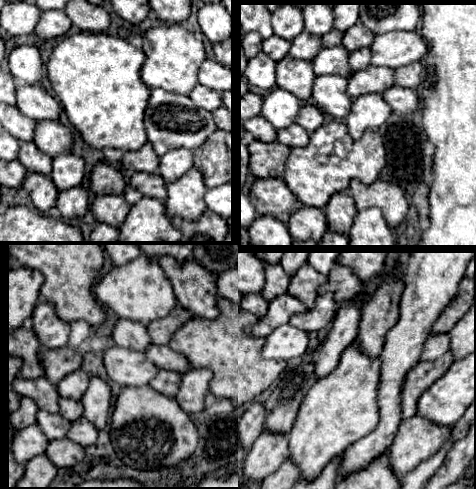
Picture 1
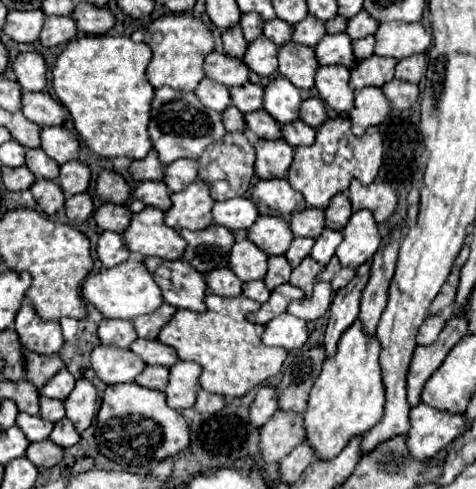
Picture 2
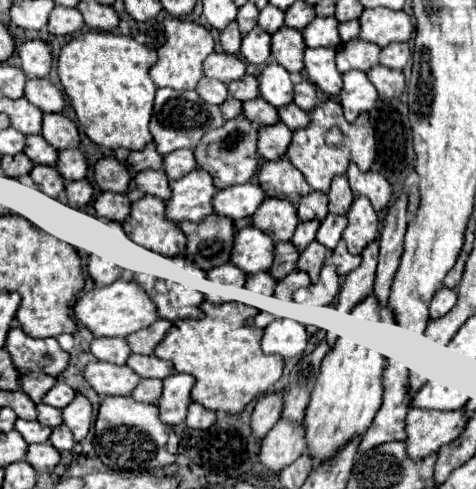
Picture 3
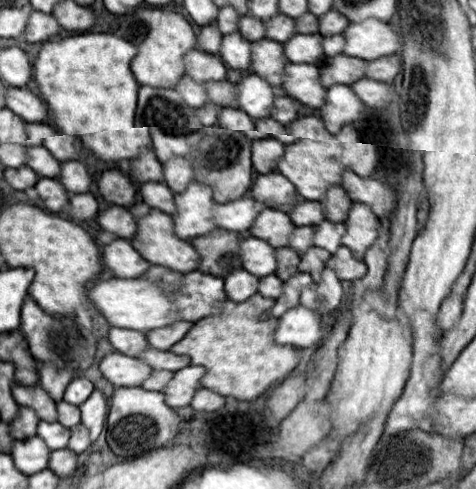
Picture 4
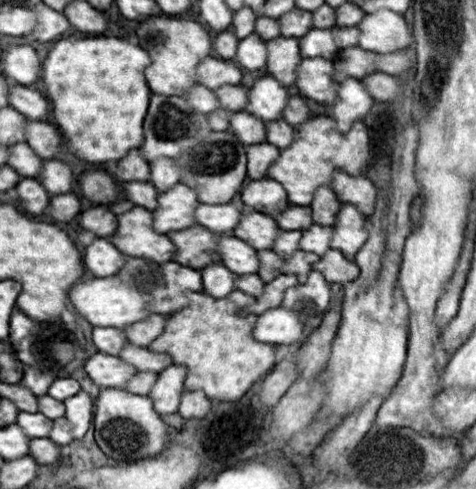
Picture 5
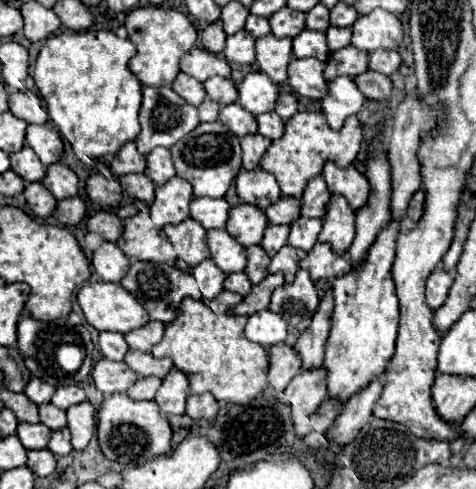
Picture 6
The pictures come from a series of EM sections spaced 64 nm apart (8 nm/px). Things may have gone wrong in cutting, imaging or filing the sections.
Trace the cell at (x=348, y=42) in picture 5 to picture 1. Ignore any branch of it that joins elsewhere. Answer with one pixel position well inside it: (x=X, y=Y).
(x=360, y=59)

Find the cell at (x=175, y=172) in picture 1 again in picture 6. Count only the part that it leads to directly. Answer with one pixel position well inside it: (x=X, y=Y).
(x=160, y=164)

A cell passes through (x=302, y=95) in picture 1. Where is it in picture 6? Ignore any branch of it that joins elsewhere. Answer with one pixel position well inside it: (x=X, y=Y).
(x=273, y=54)

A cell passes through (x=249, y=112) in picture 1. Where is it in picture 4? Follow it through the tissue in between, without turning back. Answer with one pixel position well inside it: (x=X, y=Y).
(x=221, y=94)

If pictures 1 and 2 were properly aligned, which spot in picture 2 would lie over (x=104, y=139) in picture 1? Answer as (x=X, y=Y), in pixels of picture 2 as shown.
(x=112, y=146)

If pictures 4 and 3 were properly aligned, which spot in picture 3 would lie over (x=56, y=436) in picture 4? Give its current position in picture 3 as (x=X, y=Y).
(x=33, y=432)

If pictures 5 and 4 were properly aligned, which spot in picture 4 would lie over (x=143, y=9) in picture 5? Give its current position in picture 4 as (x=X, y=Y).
(x=126, y=1)

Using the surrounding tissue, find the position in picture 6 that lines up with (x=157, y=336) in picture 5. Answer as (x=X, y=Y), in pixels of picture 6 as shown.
(x=161, y=342)

